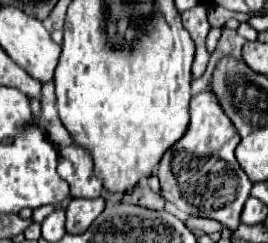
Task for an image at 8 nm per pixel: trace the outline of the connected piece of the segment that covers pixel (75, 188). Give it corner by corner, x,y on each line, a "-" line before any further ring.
70,144
70,148
62,148
58,174
68,182
72,198
92,200
102,196
102,182
94,176
92,158
84,148
76,144

